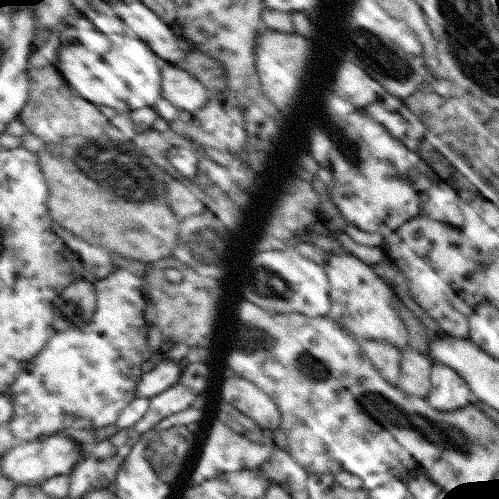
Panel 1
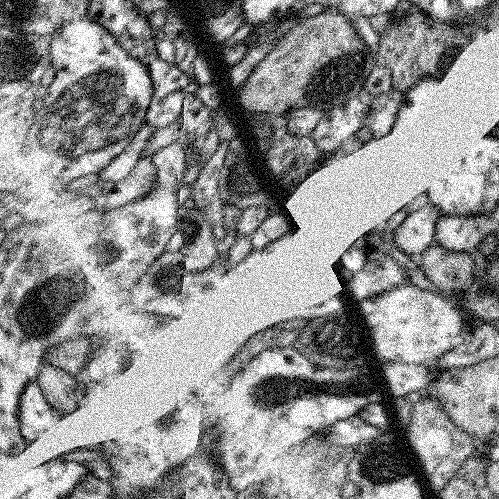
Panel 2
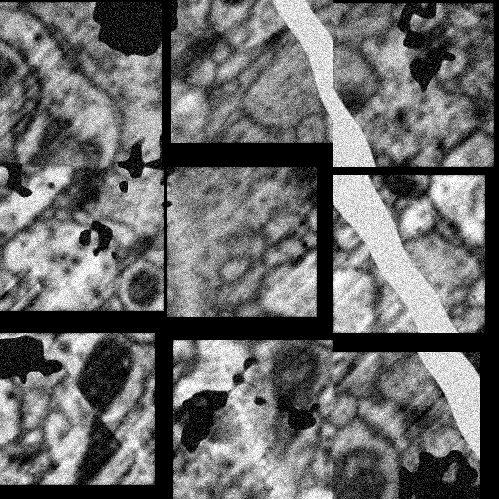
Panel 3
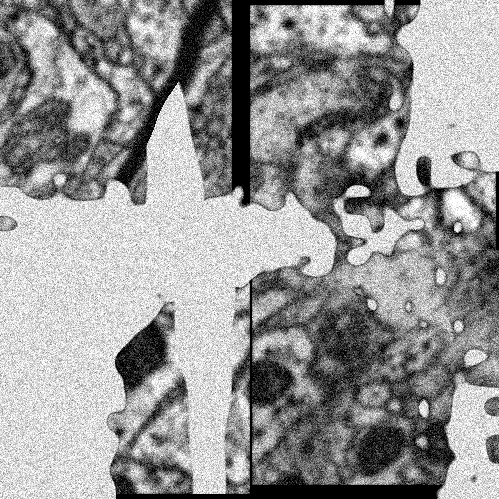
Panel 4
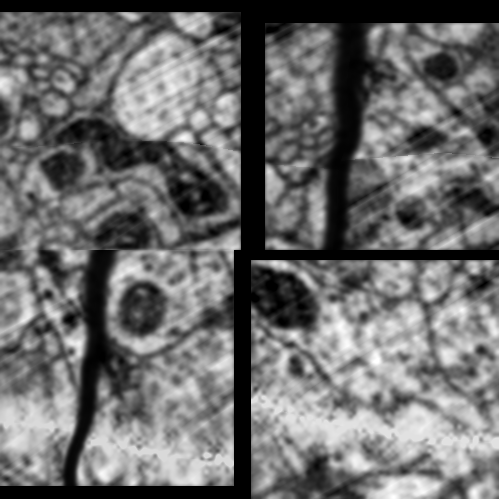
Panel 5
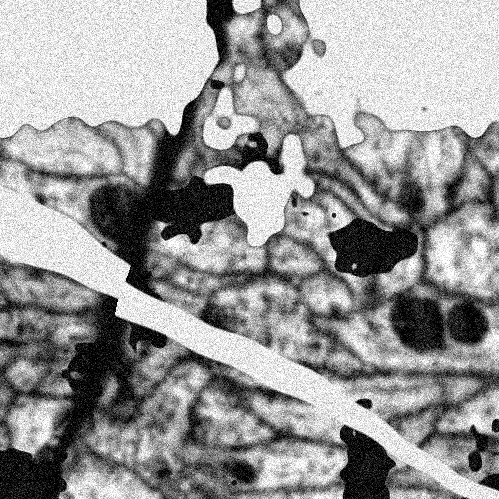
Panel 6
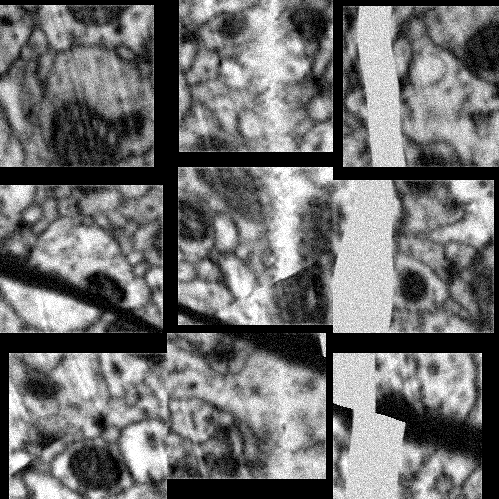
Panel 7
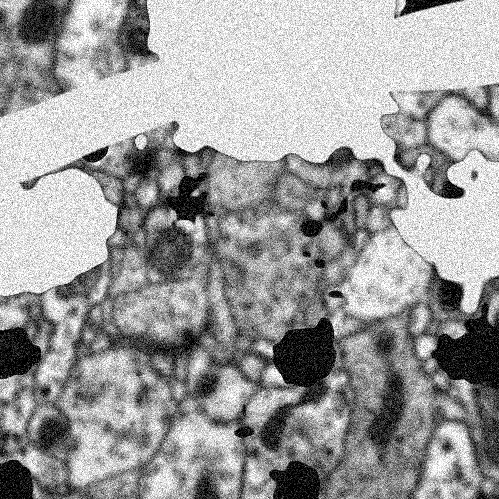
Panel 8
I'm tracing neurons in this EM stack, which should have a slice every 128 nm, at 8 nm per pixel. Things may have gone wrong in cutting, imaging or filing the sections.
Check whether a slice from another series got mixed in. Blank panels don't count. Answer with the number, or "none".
6

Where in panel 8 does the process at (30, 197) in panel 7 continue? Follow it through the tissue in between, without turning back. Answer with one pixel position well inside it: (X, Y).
(472, 139)

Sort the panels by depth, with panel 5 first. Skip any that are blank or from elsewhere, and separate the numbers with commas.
5, 8, 3, 4, 2, 1, 7

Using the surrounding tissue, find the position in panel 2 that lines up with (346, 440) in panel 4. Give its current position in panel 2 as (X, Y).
(350, 450)

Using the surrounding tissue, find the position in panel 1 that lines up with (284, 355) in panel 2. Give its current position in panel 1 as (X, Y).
(328, 190)

